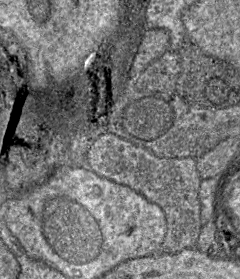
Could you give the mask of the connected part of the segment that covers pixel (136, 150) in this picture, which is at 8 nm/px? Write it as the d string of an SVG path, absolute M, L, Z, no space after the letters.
M104 132L89 149L86 166L101 177L130 187L162 208L167 229L159 252L176 253L196 246L202 228L199 200L202 179L195 158L160 158L113 133Z

